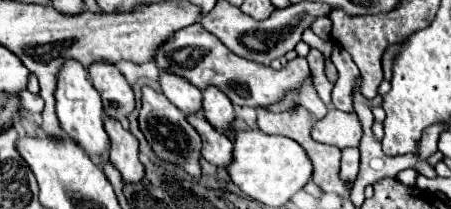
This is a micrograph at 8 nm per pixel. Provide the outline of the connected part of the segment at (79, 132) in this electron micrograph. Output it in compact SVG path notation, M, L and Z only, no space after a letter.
M67 60L65 66L59 72L57 78L57 90L55 90L55 100L57 100L57 118L61 122L61 128L65 130L65 134L77 144L81 146L89 156L101 158L103 154L109 152L109 136L105 132L103 126L103 106L101 106L101 96L97 94L97 90L93 88L87 70L75 62L75 60Z

